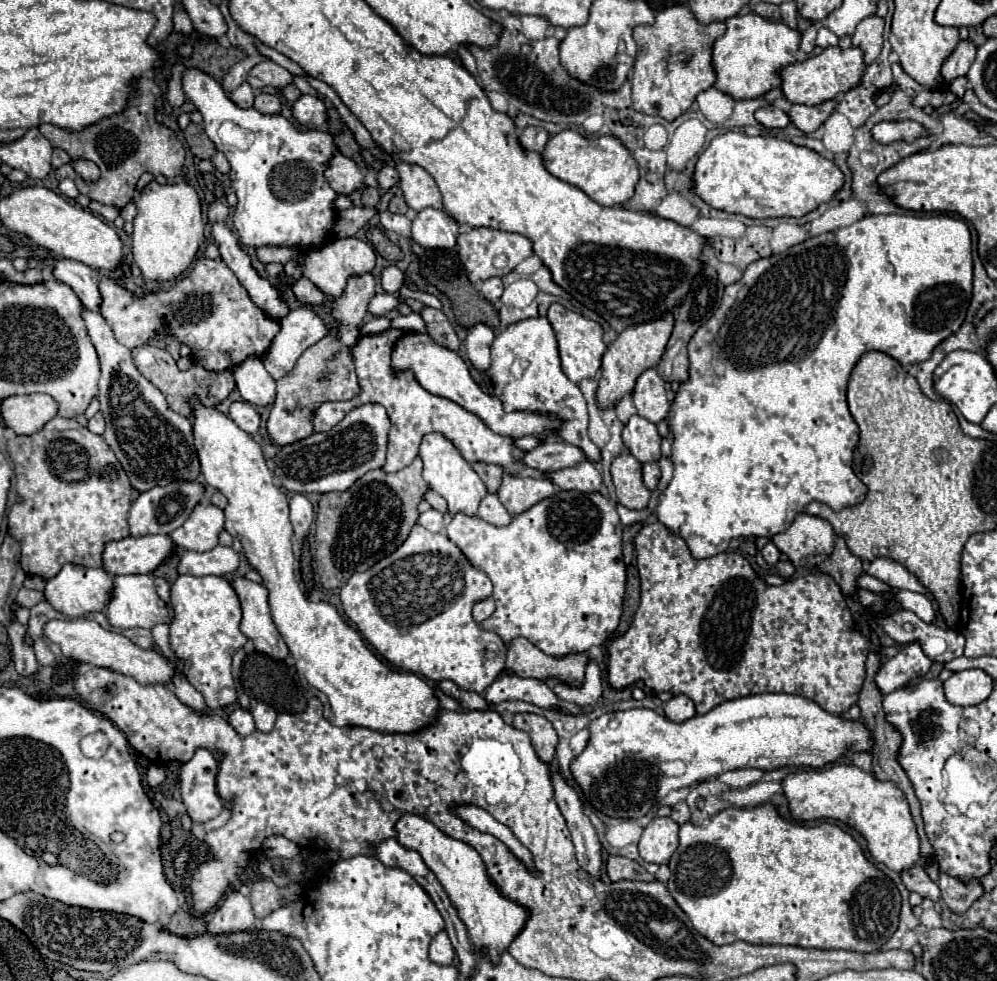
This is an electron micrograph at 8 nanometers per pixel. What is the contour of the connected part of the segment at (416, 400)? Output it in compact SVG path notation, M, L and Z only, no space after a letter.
M390 328L380 334L358 336L358 340L350 348L350 352L354 358L354 366L356 366L356 374L358 374L362 392L348 402L326 402L326 404L314 408L314 416L312 416L314 432L332 430L352 408L358 408L362 404L382 404L392 422L390 438L388 438L388 456L386 456L386 464L382 466L386 472L398 472L398 470L410 466L412 460L418 456L422 436L426 436L430 432L440 432L442 436L446 436L458 448L458 452L464 456L464 460L468 460L470 464L484 462L484 464L498 464L504 468L516 464L524 452L514 448L510 438L504 438L504 436L492 432L478 416L466 412L452 400L434 396L428 390L424 390L418 384L414 372L410 372L410 370L394 372L392 350L394 350L394 344L404 334L406 334L406 330Z

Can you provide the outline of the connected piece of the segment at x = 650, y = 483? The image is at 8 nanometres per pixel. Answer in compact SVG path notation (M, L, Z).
M648 462L644 464L644 484L650 492L654 492L658 488L658 480L660 480L660 468L656 462Z

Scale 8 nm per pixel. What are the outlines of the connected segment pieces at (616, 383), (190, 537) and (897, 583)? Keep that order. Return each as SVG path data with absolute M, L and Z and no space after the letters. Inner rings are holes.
M668 312L666 316L646 322L646 324L636 324L626 328L624 332L618 334L618 338L608 346L606 354L602 356L602 378L598 382L596 398L602 408L616 404L624 394L632 392L636 378L652 368L660 358L666 348L666 340L670 340L670 332L674 328L674 314Z
M198 502L188 520L170 534L170 538L186 550L206 552L218 546L218 534L224 528L224 512L206 502Z
M876 558L872 562L866 564L866 574L890 584L892 588L898 588L898 590L910 590L910 592L918 592L918 594L924 594L934 610L936 610L936 618L940 622L944 622L944 616L940 614L940 606L936 602L936 598L930 594L930 590L916 578L914 572L910 572L902 562L898 560L892 560L892 558Z

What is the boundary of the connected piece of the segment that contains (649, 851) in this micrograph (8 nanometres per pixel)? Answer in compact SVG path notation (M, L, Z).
M652 818L644 828L638 848L646 862L668 864L670 856L678 848L678 824L672 818Z

